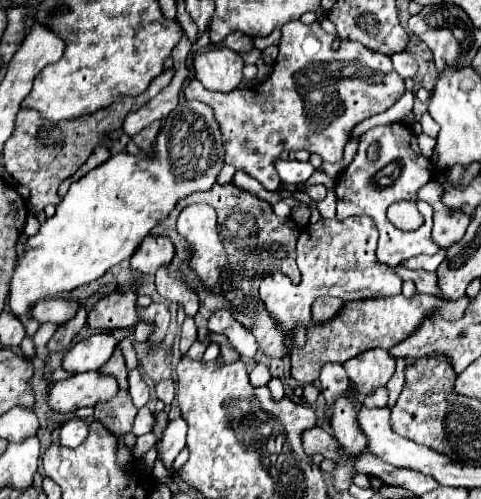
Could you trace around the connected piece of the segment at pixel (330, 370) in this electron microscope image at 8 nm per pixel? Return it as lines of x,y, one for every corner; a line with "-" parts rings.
328,363
322,371
320,371
320,383
322,383
322,395
326,399
326,413
324,413
324,421
330,423
330,409
334,405
334,401
342,395
348,393
348,379
346,379
346,371
344,367
338,363

